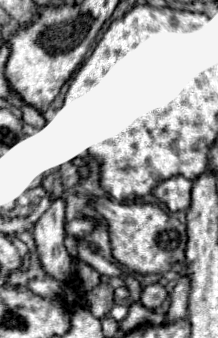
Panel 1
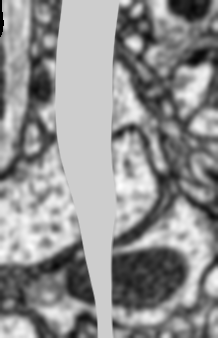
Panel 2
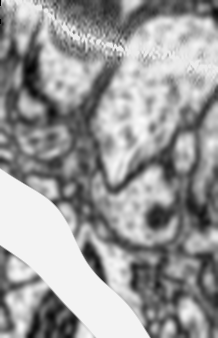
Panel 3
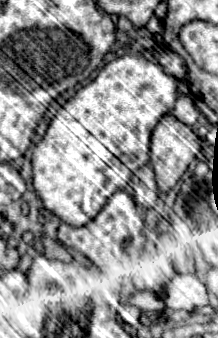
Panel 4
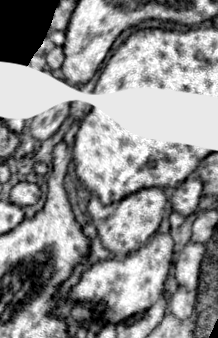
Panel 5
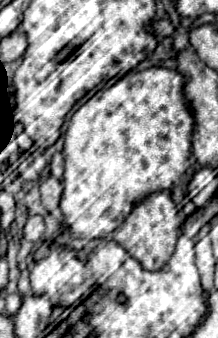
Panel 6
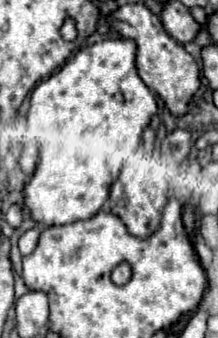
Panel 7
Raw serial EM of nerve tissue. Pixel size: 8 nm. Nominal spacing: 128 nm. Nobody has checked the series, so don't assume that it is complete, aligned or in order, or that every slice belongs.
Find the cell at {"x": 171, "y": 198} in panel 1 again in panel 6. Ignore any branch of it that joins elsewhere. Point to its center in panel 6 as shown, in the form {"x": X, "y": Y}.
{"x": 203, "y": 187}

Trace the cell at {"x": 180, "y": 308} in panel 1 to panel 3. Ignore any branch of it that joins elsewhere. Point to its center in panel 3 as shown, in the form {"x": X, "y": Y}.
{"x": 170, "y": 328}

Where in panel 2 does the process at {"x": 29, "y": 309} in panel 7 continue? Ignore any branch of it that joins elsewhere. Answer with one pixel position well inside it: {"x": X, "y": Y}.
{"x": 190, "y": 86}

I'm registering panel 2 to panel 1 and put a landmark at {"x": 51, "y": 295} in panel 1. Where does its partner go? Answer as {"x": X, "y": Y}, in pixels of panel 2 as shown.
{"x": 202, "y": 40}

